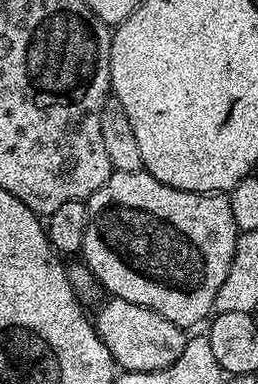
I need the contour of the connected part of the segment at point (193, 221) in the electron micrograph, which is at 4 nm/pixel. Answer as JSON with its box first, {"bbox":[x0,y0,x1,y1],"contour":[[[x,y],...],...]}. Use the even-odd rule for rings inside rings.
{"bbox":[80,169,240,329],"contour":[[[144,169],[132,173],[114,171],[108,177],[108,181],[104,181],[104,185],[100,185],[100,189],[96,189],[96,193],[92,193],[90,198],[85,200],[85,204],[86,232],[84,233],[84,245],[80,252],[80,259],[85,267],[94,274],[100,287],[110,291],[106,293],[109,293],[115,299],[132,301],[132,305],[144,305],[148,309],[160,313],[160,317],[172,321],[177,327],[183,329],[194,329],[190,327],[196,326],[202,318],[205,320],[214,311],[216,293],[220,289],[220,285],[224,285],[224,277],[228,277],[228,269],[232,265],[232,257],[236,253],[236,241],[240,234],[236,225],[236,217],[232,217],[229,194],[172,189],[168,185],[156,181],[156,177],[152,177]]]}

